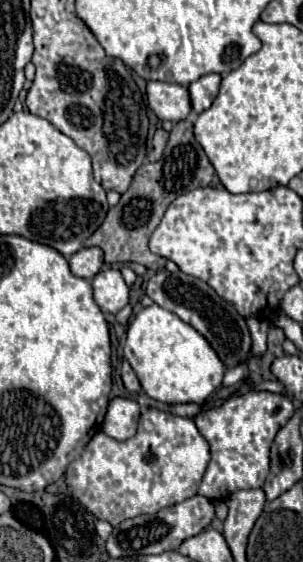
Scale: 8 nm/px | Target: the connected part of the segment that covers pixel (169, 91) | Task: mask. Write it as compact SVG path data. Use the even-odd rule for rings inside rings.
M148 81L146 97L148 97L150 109L162 121L168 119L168 121L176 123L176 121L186 119L192 111L188 89L182 85L176 85L176 83Z

